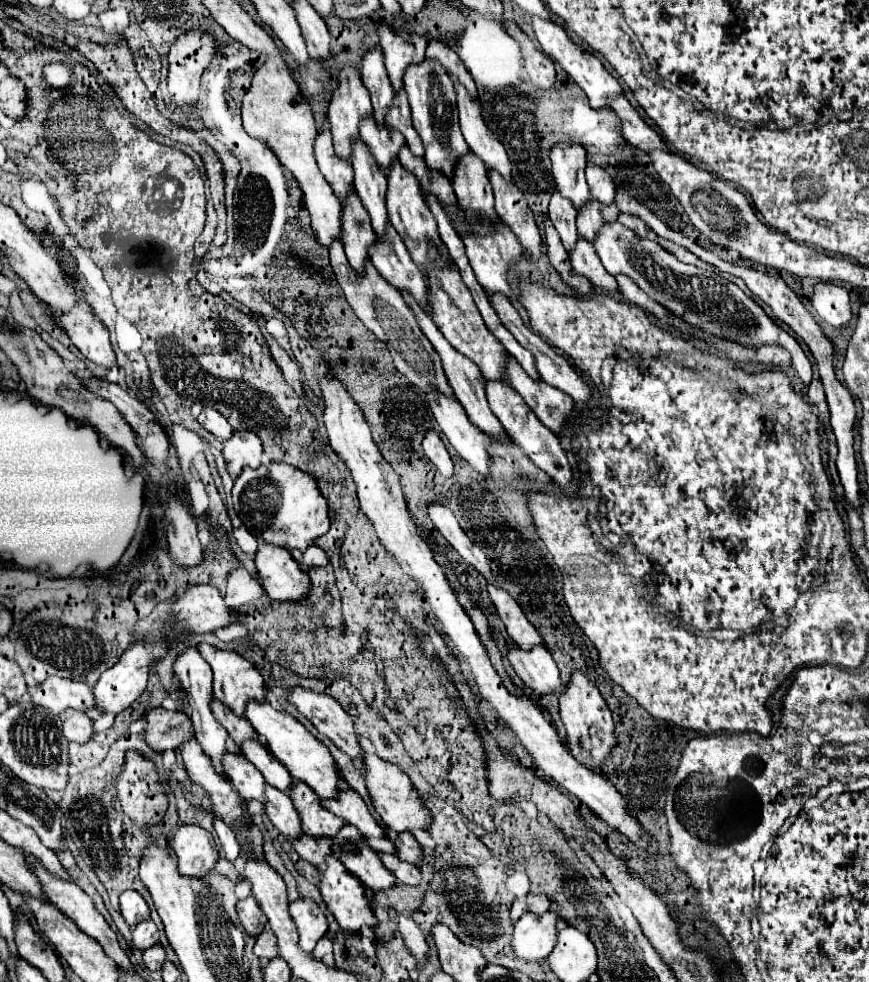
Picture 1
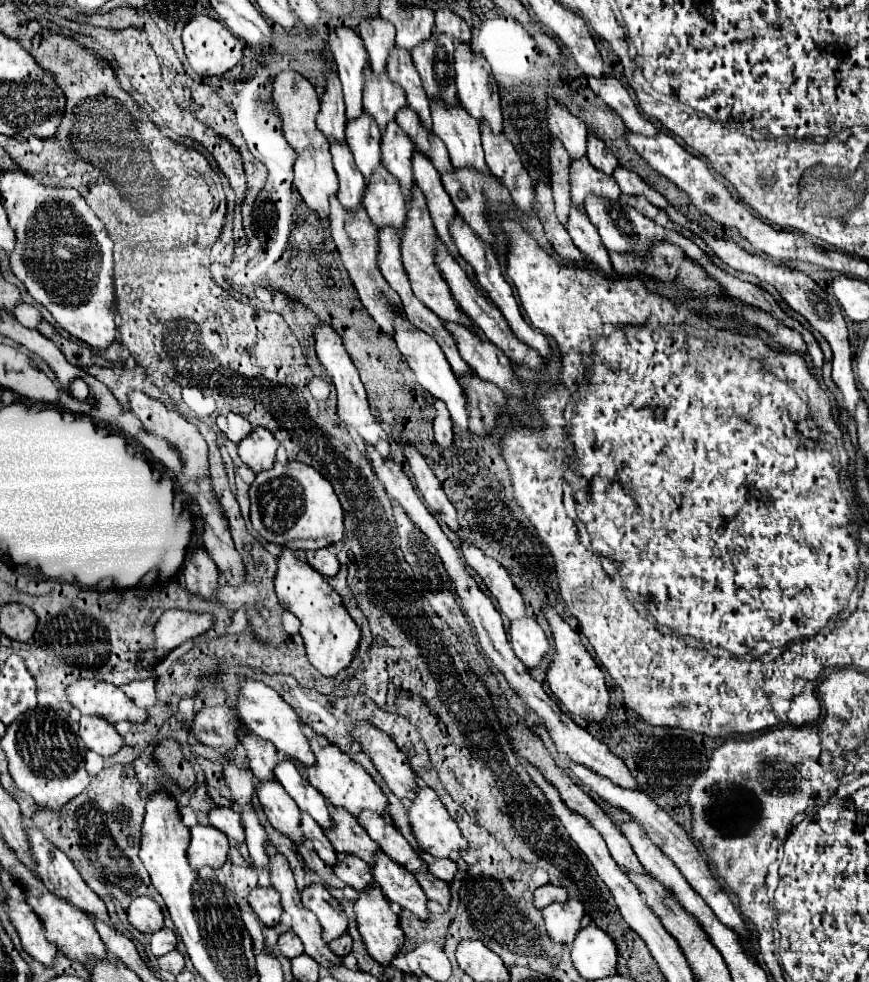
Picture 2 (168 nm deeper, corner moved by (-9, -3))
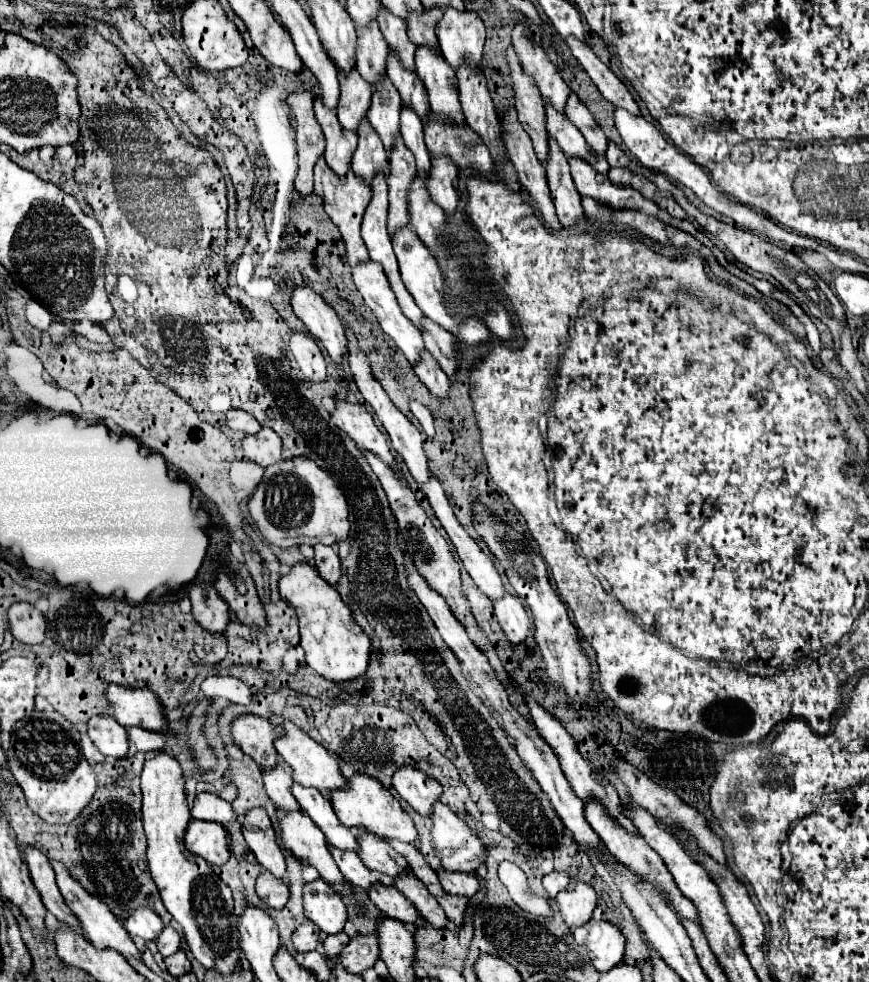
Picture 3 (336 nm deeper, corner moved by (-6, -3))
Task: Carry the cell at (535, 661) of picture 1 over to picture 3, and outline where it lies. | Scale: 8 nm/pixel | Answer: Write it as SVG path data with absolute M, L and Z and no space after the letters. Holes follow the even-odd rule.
M505 594L503 600L495 602L495 618L499 620L499 626L507 634L511 644L519 644L527 638L527 632L531 628L531 618L527 616L523 602L511 594Z

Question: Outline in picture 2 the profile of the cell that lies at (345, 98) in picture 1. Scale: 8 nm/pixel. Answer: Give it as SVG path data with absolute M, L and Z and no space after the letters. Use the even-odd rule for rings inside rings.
M338 26L330 32L328 46L338 64L340 82L344 88L346 118L358 118L358 114L362 114L362 88L364 88L362 70L368 62L364 42L356 30Z

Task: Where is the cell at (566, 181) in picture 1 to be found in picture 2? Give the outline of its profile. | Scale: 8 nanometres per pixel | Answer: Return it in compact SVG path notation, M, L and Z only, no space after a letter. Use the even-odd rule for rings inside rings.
M548 102L546 104L546 116L548 116L548 128L554 136L562 140L566 146L570 158L580 158L586 154L586 126L580 118L570 114L566 106L560 102Z

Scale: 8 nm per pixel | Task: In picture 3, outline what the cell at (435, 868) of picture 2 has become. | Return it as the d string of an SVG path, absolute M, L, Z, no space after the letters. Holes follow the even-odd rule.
M443 866L437 868L437 876L441 880L441 886L449 894L461 894L461 896L473 896L479 888L479 880L473 874L467 872L451 872Z

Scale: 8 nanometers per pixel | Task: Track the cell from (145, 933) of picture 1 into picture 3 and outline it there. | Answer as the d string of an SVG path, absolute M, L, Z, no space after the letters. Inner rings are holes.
M167 926L167 928L161 932L161 936L157 938L157 950L159 950L163 956L175 954L175 952L179 950L179 946L181 946L179 934L177 934L173 928L169 928L169 926Z

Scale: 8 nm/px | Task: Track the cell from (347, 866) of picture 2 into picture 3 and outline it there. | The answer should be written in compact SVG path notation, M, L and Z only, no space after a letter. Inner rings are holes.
M381 884L369 886L367 896L389 918L409 924L415 924L419 918L419 912L413 908L411 902L407 902L407 898L395 886L381 886Z

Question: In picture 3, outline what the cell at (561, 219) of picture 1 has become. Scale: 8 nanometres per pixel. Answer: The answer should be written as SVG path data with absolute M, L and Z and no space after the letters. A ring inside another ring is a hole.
M513 46L507 50L507 60L511 66L513 76L513 88L515 88L515 110L519 114L519 122L533 140L533 148L537 152L537 158L543 166L547 166L547 146L549 136L545 128L545 108L543 100L539 96L539 90L535 90L533 80L523 74L519 60L515 56Z

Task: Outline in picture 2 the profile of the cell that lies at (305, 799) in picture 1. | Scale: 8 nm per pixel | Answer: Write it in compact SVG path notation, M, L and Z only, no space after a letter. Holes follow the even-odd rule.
M330 806L330 816L334 826L326 830L326 836L330 838L336 852L354 854L372 866L374 864L372 858L380 850L380 846L366 834L366 830L358 824L358 820L350 812L334 810Z

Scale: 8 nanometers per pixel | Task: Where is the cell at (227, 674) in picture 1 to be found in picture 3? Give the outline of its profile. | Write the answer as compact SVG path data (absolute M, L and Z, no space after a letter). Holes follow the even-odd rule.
M271 714L269 720L275 722L275 726L279 726L283 730L283 734L275 740L275 750L293 768L293 780L297 784L313 786L317 790L335 790L335 788L347 786L347 780L341 776L337 762L327 754L327 750L323 746L319 746L313 738L307 738L307 734L303 730L299 730L299 726L285 722L285 718L279 718L277 714Z

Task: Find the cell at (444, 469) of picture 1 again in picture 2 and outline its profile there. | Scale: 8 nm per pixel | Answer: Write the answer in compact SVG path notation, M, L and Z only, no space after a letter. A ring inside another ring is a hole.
M434 398L434 408L436 408L436 418L434 418L434 438L436 444L440 444L442 448L452 446L452 420L450 420L450 412L446 410L446 404L442 404L442 400Z

